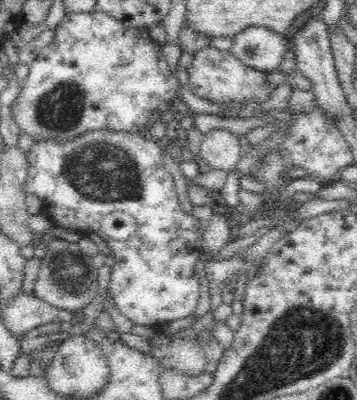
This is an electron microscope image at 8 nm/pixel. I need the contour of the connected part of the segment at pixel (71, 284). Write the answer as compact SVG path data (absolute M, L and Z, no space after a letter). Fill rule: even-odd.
M48 239L40 264L33 295L46 304L63 311L74 312L89 305L97 295L98 268L93 264L91 256L85 255L77 243Z

